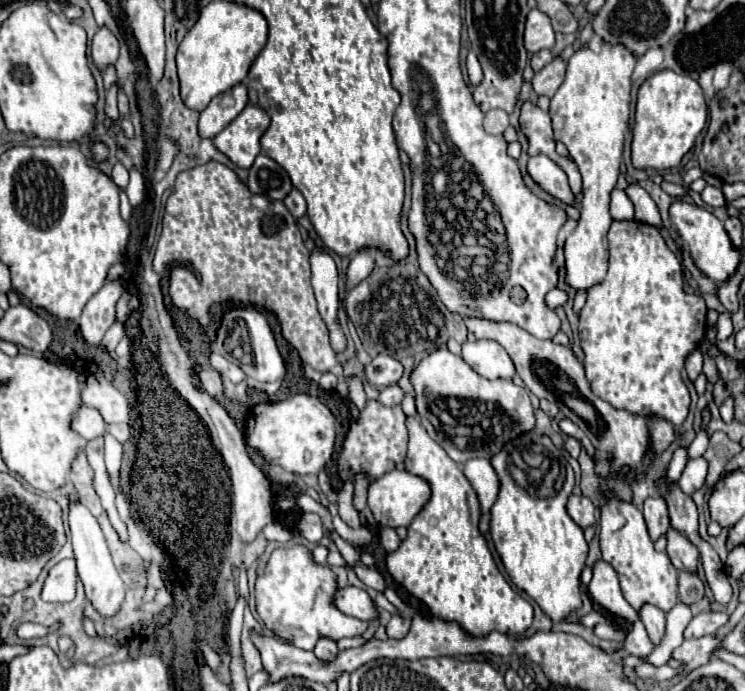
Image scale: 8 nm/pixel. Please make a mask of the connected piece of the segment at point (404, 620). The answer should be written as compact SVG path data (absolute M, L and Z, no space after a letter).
M393 614L391 622L387 624L387 636L389 638L403 638L403 636L407 636L409 628L411 628L411 616Z

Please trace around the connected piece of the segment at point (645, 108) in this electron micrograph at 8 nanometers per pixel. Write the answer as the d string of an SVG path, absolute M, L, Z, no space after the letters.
M661 70L647 78L637 94L635 126L633 126L633 166L665 170L681 162L681 158L695 144L697 134L705 128L707 104L701 86L689 78L671 70Z

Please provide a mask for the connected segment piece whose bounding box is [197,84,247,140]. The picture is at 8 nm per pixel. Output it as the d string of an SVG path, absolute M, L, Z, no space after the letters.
M237 84L235 88L217 96L199 116L199 136L213 140L243 108L247 106L247 88Z

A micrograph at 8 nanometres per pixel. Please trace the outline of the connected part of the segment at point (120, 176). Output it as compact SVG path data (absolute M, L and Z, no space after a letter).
M115 164L111 176L113 176L113 182L115 182L119 188L125 188L125 186L128 185L129 172L127 172L127 168L125 168L123 164Z

